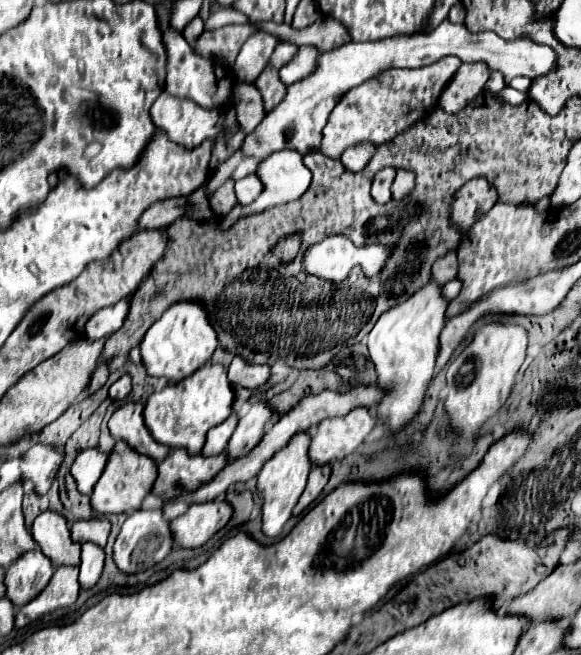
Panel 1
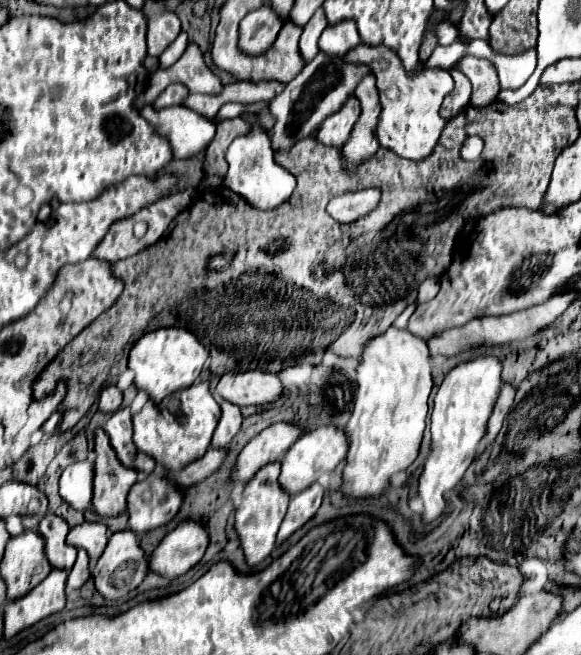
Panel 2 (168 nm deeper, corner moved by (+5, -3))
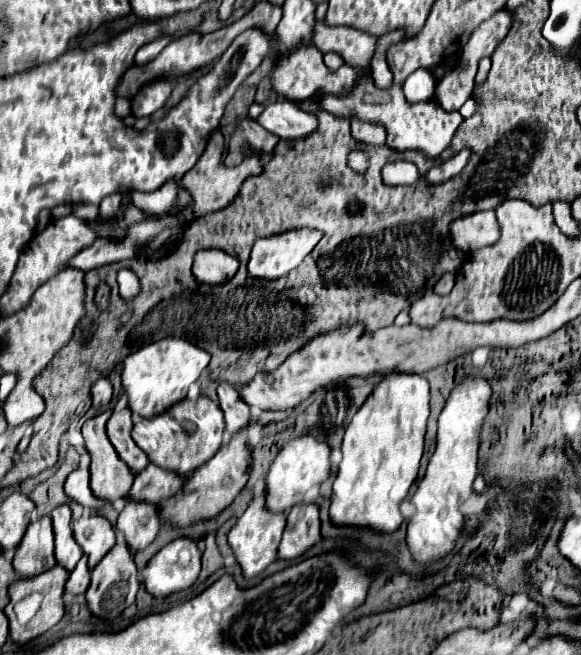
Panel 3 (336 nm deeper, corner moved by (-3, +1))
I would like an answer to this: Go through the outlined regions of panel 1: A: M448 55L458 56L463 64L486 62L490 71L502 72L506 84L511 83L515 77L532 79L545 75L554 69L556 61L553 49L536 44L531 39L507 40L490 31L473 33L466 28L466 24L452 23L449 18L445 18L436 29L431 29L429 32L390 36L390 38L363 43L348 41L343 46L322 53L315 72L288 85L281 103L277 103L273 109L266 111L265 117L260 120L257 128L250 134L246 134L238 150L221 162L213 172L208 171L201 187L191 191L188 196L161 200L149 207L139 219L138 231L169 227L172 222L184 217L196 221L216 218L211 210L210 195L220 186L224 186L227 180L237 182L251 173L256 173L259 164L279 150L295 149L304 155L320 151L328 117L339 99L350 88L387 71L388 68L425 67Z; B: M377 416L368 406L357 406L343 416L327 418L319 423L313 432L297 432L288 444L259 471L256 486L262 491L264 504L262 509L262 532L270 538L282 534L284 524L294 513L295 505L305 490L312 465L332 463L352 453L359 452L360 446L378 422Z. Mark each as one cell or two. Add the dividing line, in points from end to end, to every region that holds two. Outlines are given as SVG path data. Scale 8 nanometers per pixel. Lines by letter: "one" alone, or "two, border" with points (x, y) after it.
A: one
B: two, border (312, 432), (309, 447), (309, 456), (312, 464)

